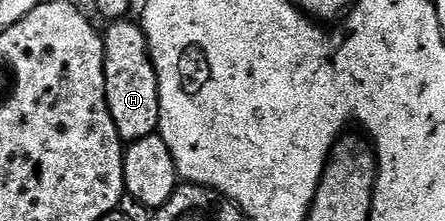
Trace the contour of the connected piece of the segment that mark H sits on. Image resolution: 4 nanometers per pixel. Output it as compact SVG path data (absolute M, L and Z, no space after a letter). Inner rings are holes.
M130 19L114 21L103 37L103 69L105 70L105 94L113 126L117 128L119 139L124 142L140 140L156 135L159 127L159 87L157 86L155 67L147 50L147 39L138 23L130 24Z

